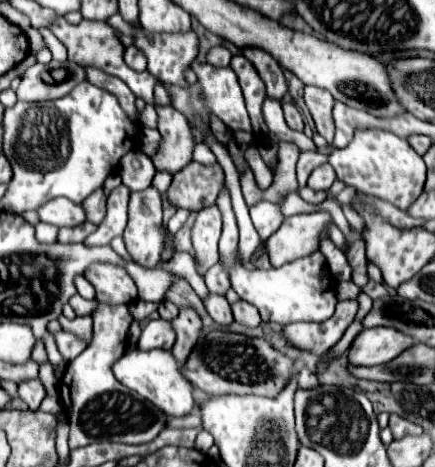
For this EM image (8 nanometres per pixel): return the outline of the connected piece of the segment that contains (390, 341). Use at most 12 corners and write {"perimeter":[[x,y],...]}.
{"perimeter":[[395,328],[363,330],[349,348],[353,366],[379,366],[415,340]]}

